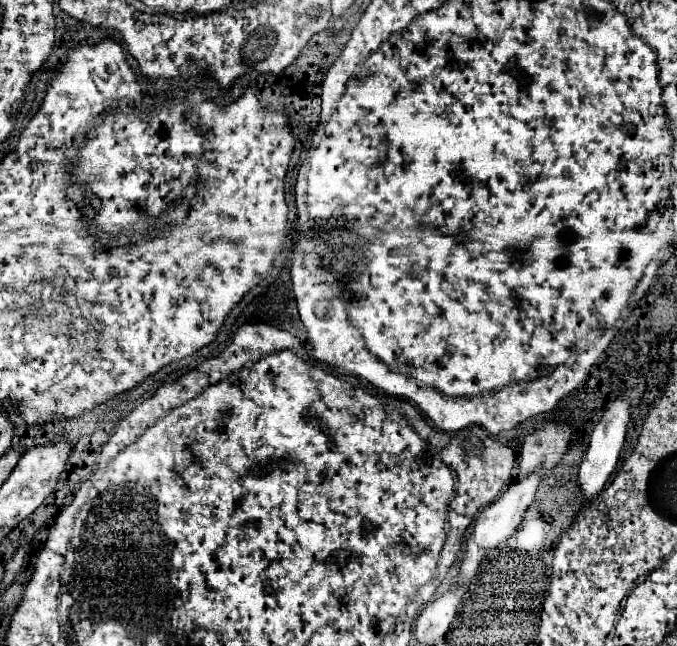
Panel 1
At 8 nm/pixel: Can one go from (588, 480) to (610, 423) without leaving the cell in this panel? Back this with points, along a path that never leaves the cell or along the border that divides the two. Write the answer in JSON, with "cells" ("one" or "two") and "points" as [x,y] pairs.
{"cells":"one","points":[[607,442]]}

